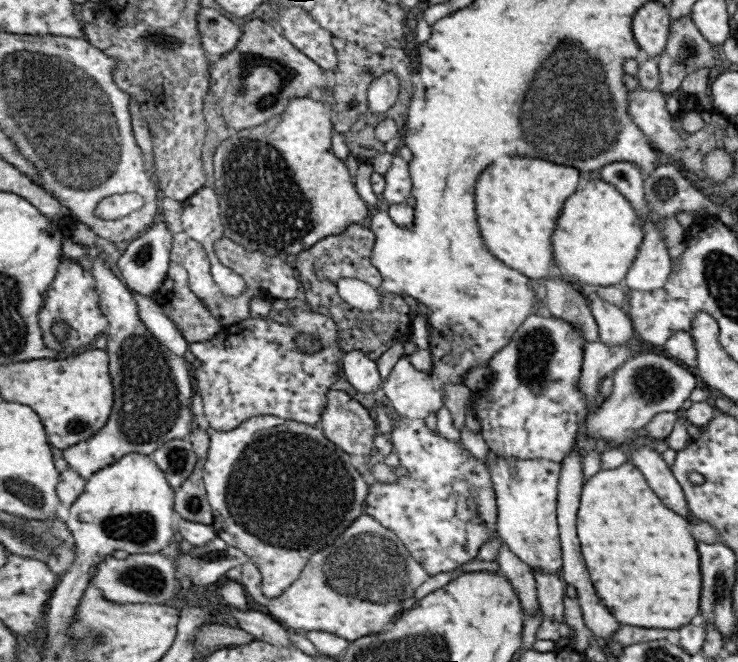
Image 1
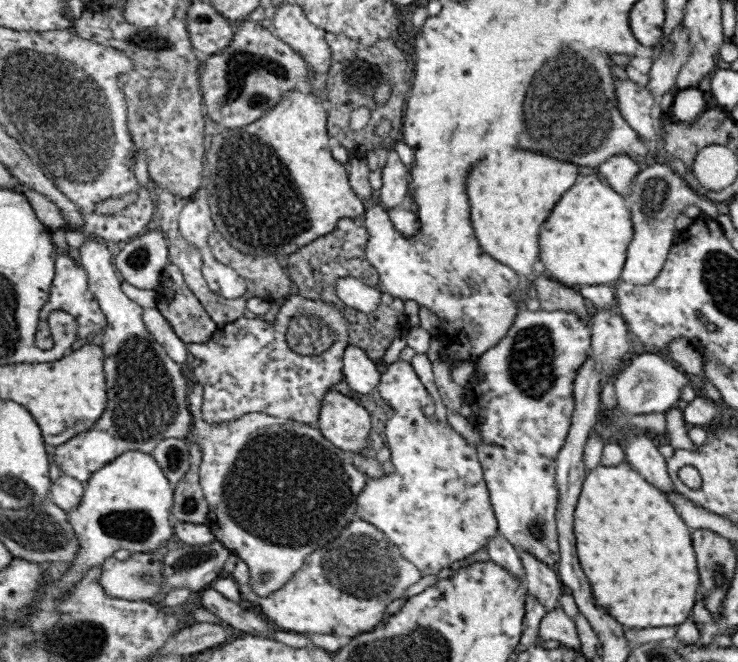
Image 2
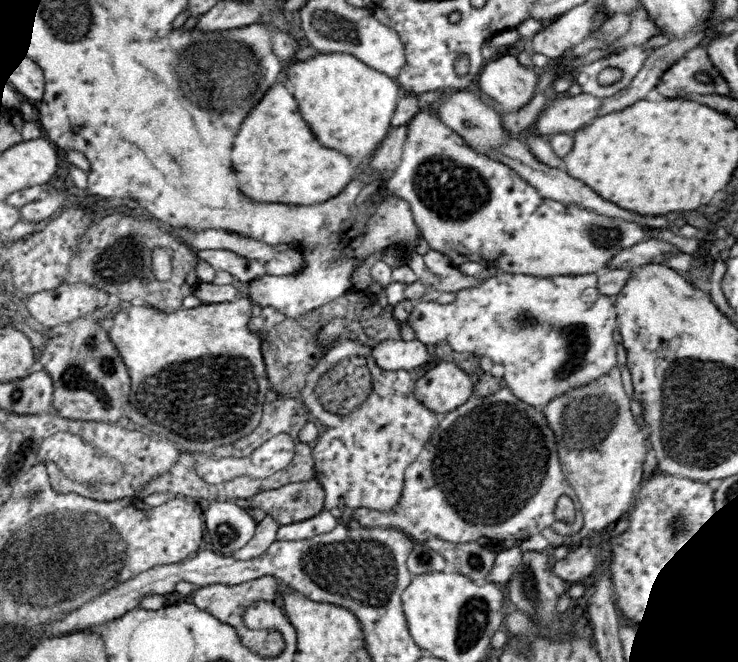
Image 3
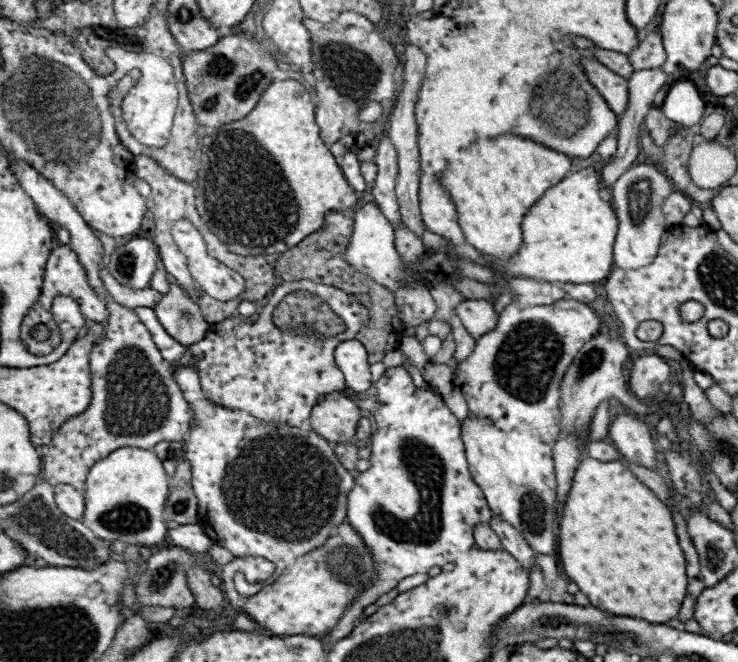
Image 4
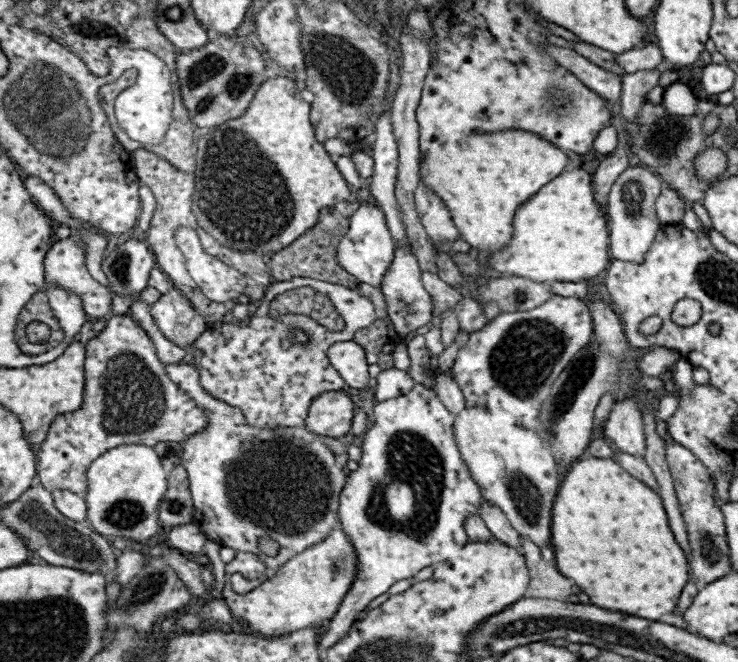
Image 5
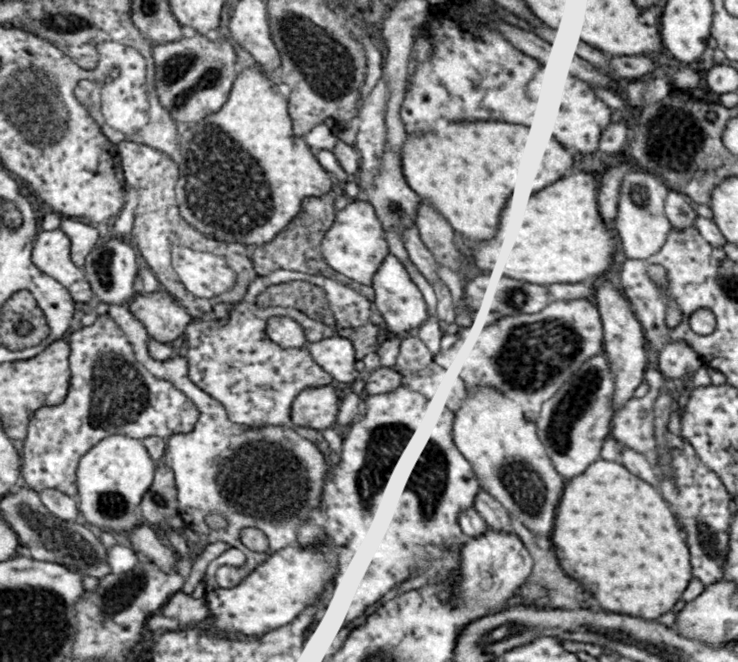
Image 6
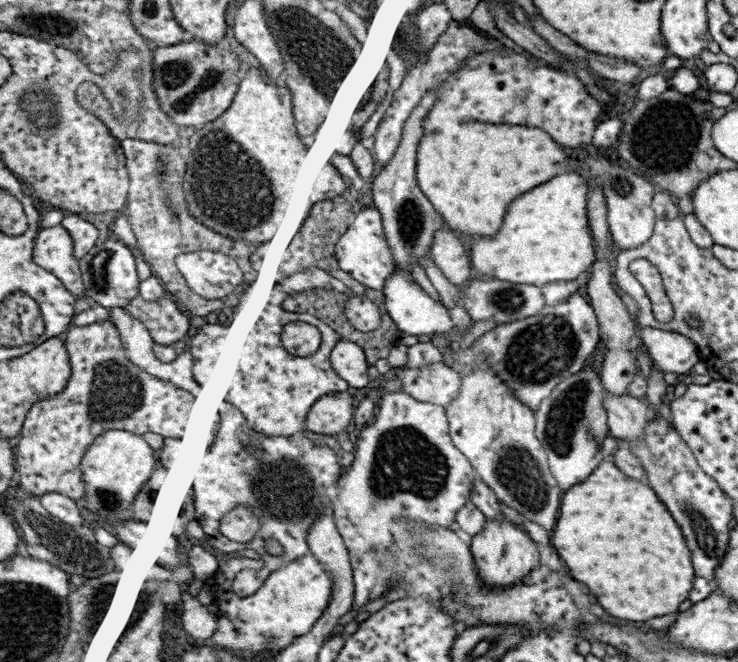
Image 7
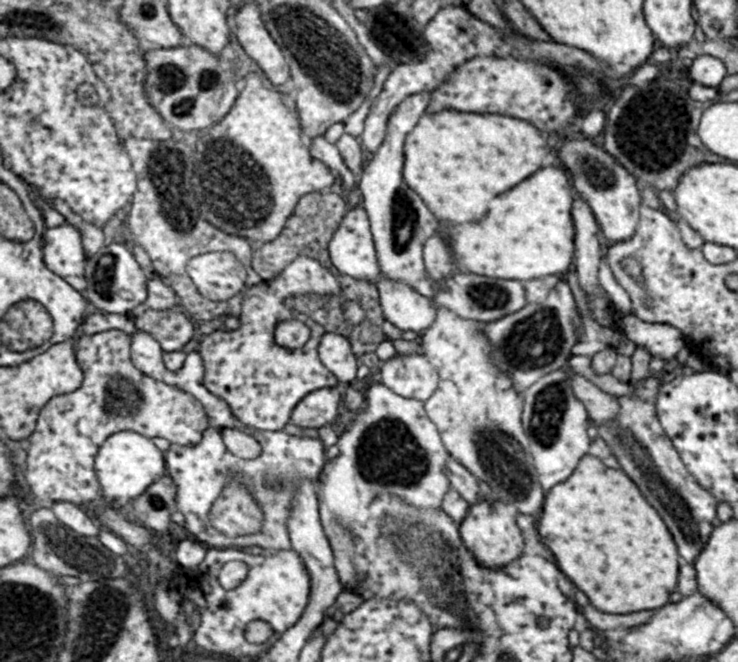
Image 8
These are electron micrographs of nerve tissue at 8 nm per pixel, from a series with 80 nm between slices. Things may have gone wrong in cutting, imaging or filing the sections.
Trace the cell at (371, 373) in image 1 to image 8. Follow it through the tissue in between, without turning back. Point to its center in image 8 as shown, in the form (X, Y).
(338, 354)

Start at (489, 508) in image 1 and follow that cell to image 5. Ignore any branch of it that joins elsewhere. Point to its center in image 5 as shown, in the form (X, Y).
(406, 508)

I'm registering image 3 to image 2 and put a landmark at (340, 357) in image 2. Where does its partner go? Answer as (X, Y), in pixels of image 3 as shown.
(384, 367)

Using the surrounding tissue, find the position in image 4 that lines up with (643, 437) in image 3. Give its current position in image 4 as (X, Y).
(357, 625)

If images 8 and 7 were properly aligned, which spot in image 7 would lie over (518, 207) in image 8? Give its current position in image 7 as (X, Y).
(526, 211)

